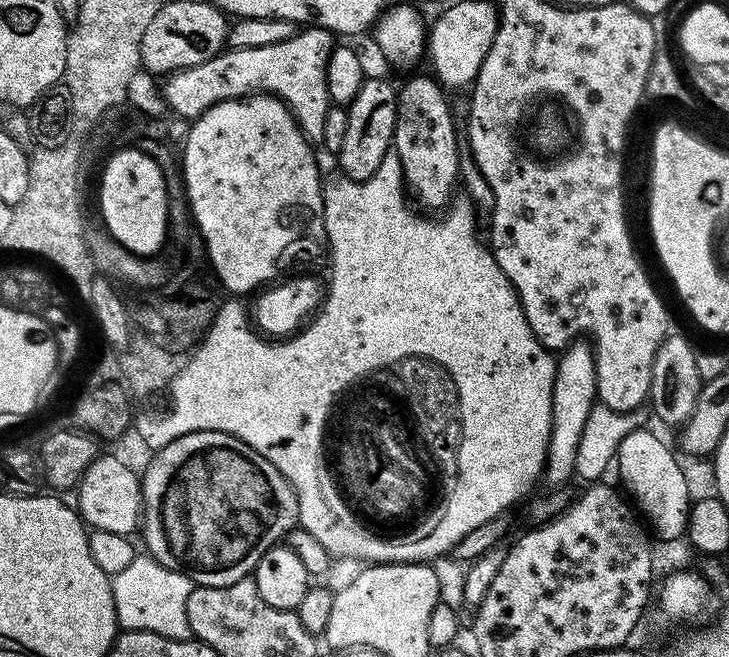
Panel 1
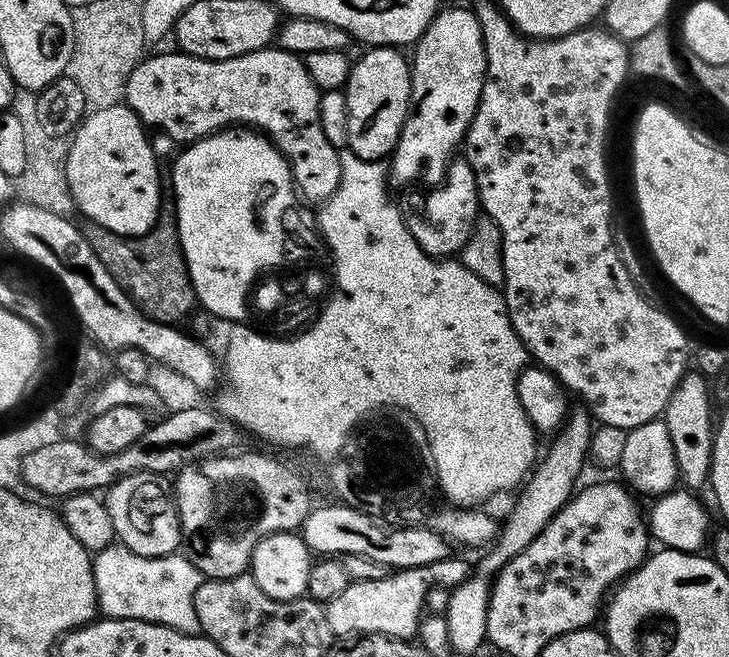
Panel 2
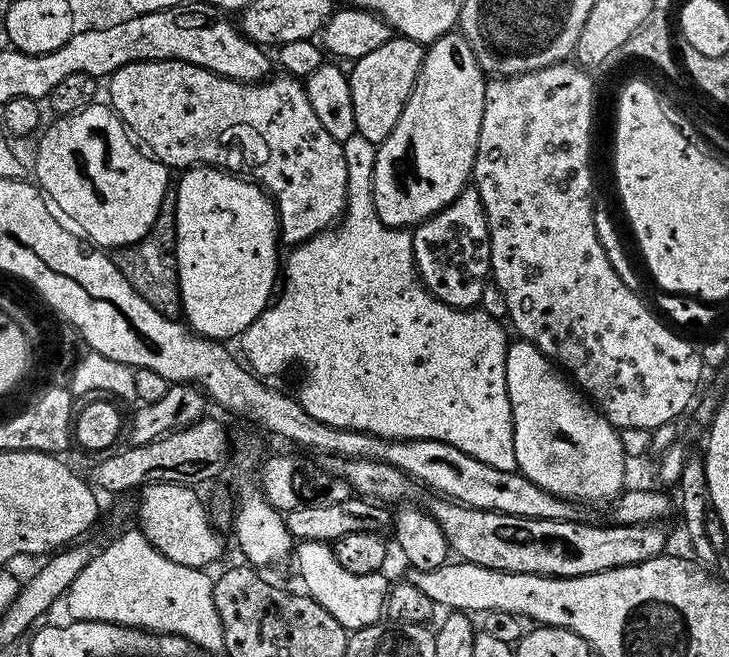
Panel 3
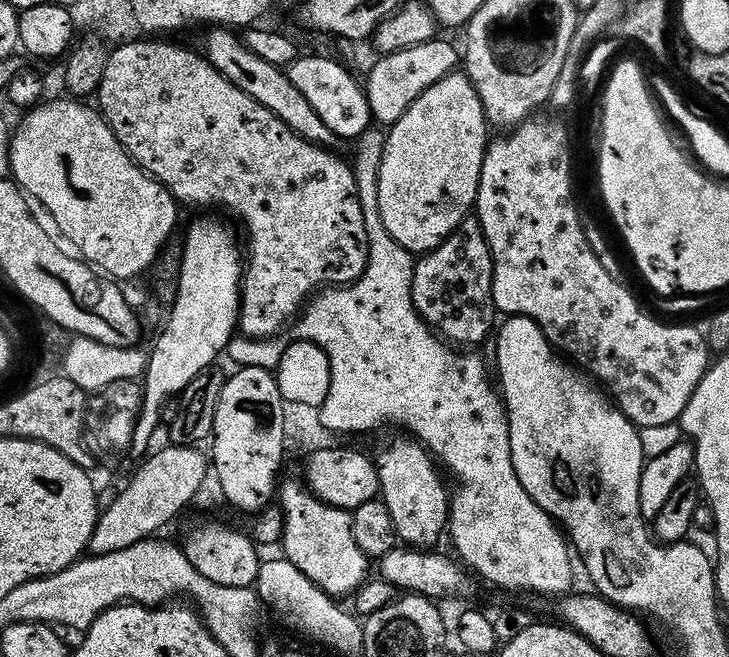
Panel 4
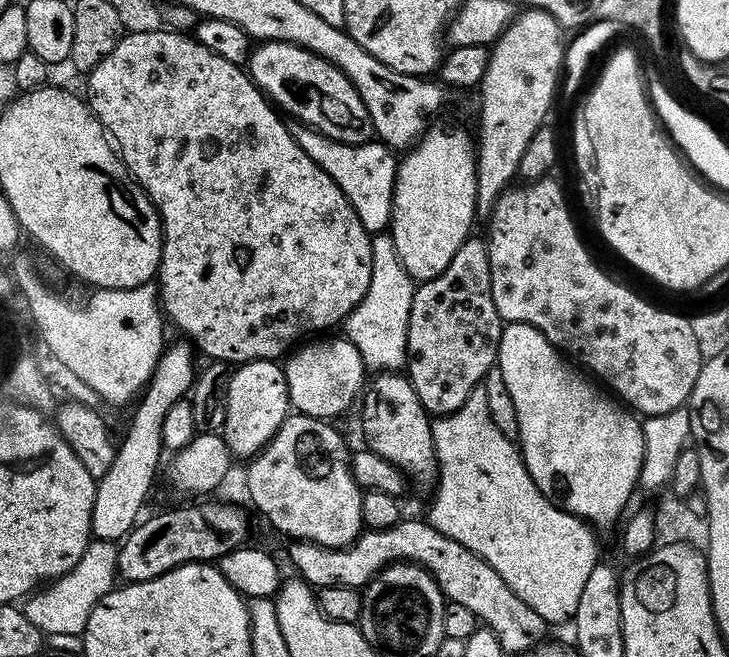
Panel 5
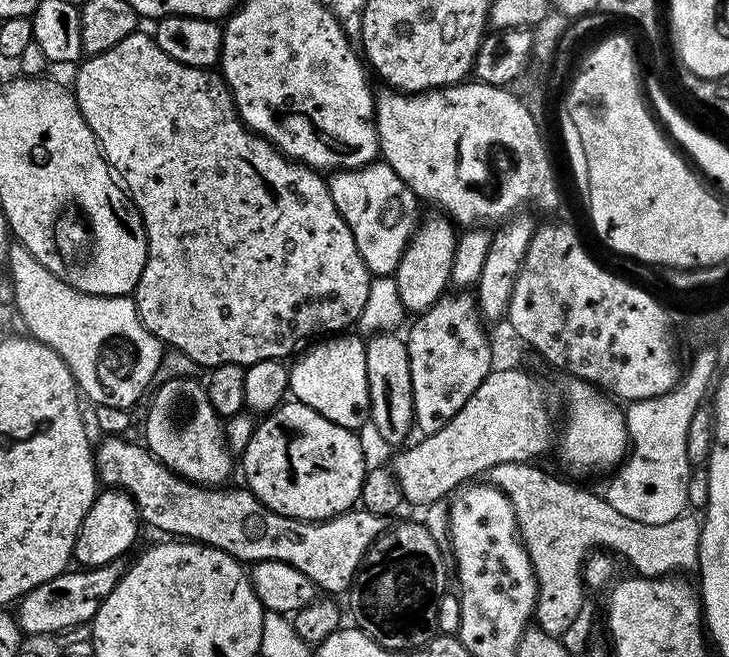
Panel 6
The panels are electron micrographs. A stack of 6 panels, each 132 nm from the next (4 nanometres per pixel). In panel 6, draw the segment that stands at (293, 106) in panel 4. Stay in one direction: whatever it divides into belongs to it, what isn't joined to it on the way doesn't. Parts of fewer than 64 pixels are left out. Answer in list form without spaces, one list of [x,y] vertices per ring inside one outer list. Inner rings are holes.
[[[383,162],[333,171],[327,182],[338,214],[344,216],[350,234],[354,234],[354,246],[358,246],[358,254],[362,254],[362,262],[366,262],[373,277],[392,276],[422,216],[418,197],[394,174],[390,165]]]

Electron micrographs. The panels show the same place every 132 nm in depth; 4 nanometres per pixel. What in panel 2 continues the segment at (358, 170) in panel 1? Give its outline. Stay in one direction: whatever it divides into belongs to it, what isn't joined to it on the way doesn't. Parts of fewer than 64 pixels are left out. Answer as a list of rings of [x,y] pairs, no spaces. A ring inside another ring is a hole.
[[[372,46],[359,61],[353,63],[344,97],[346,98],[346,115],[348,142],[347,151],[358,154],[360,160],[384,160],[391,157],[396,150],[396,143],[402,134],[402,126],[412,106],[412,66],[407,55],[403,56],[396,46]]]

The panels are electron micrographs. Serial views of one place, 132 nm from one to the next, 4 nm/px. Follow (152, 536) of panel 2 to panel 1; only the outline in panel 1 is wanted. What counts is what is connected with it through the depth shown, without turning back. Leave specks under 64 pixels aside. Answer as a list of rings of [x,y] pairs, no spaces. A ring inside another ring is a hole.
[[[97,455],[94,462],[82,474],[78,485],[80,519],[89,529],[131,537],[132,531],[142,524],[144,499],[140,489],[141,477],[124,460],[116,456]]]

